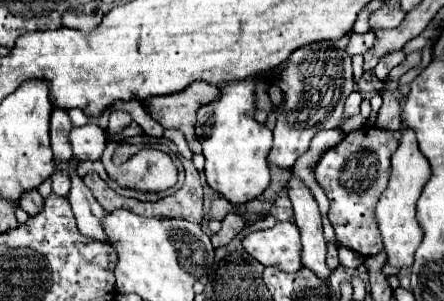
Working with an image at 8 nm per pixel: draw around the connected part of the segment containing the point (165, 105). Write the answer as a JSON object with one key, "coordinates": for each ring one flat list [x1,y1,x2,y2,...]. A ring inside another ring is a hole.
{"coordinates":[[195,83,189,85,183,93,145,99,143,107,149,111,149,115,155,121,159,121,159,125,183,131,191,151,201,153,201,145,197,143,197,135,195,135,197,109,215,101,217,97,219,97,219,89,215,85]]}

